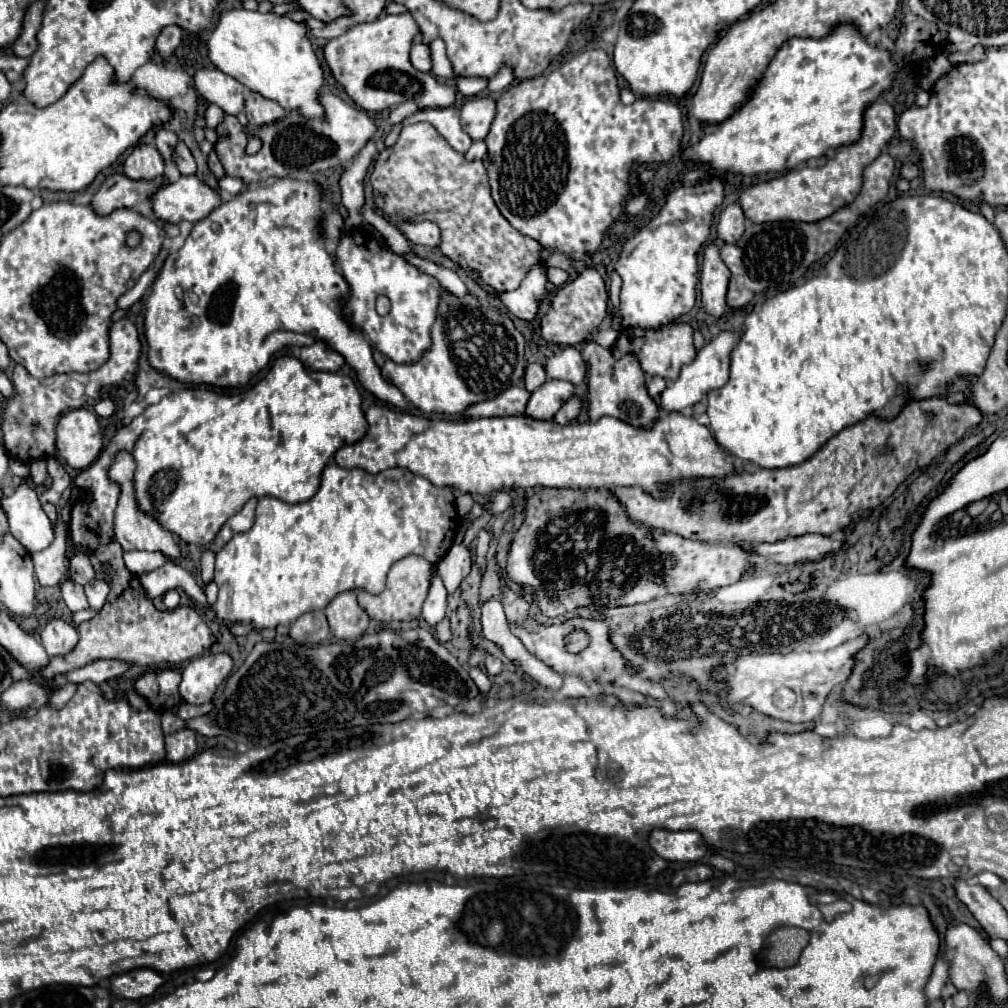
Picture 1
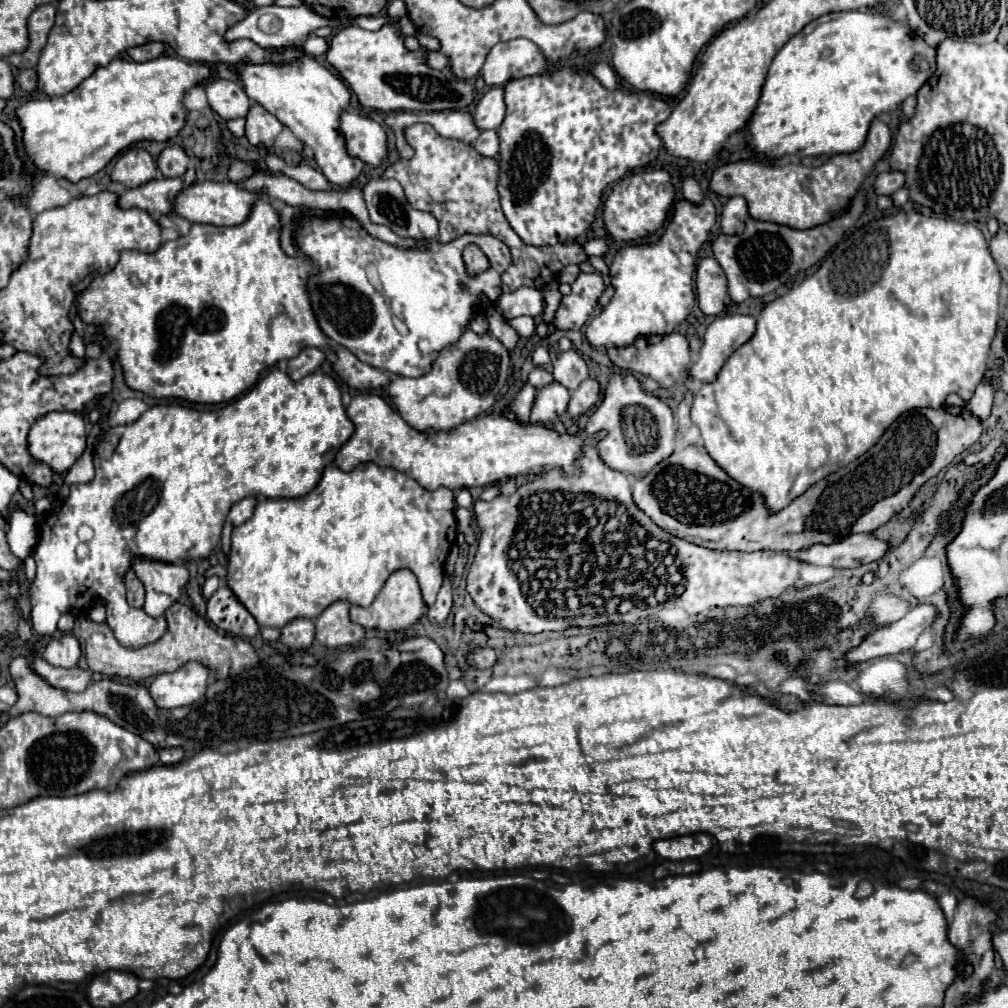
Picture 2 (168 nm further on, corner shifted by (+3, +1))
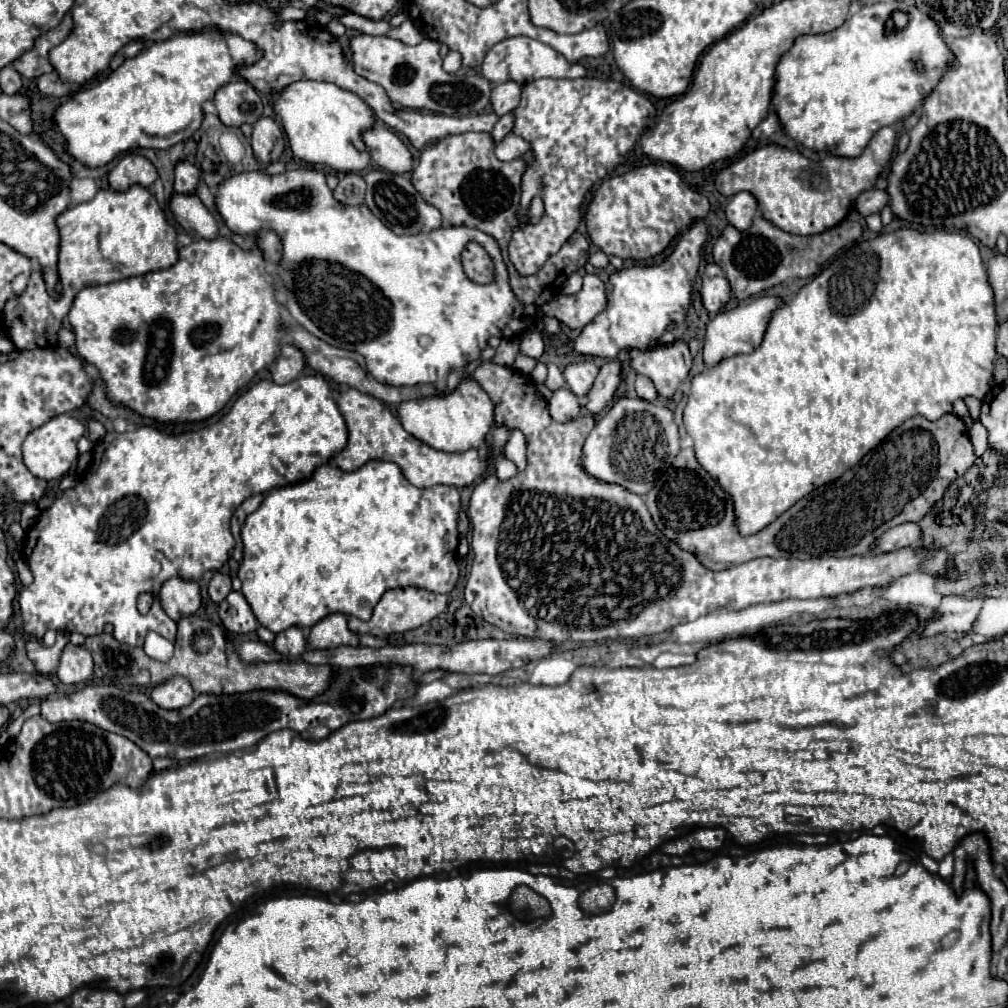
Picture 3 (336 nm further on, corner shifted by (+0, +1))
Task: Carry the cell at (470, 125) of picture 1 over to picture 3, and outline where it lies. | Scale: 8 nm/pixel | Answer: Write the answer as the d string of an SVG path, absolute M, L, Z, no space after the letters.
M505 81L505 83L499 83L497 87L493 87L493 93L491 93L493 111L499 117L513 111L521 101L521 89L523 87L515 81Z

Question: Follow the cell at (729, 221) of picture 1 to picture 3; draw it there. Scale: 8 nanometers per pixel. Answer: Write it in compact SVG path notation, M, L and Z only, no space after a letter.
M747 191L733 195L725 207L727 221L739 231L745 231L751 227L751 219L753 219L755 211L757 211L757 199Z

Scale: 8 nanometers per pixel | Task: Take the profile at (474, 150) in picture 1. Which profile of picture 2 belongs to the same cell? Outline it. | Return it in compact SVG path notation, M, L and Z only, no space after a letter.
M482 131L480 137L474 143L474 149L480 155L496 157L496 153L498 153L498 137L496 137L496 131Z

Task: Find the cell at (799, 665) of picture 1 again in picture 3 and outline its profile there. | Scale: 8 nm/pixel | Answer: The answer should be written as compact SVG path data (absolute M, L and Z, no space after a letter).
M959 595L943 597L941 607L937 609L939 615L927 623L923 635L931 637L941 631L957 631L957 633L971 631L975 619L981 613L983 603L985 603L985 597L975 597L975 599L965 599Z

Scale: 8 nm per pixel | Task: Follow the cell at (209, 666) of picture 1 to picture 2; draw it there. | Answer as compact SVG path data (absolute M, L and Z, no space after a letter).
M188 661L174 673L162 673L150 685L150 695L160 709L174 709L196 703L206 693L210 669L198 661Z

